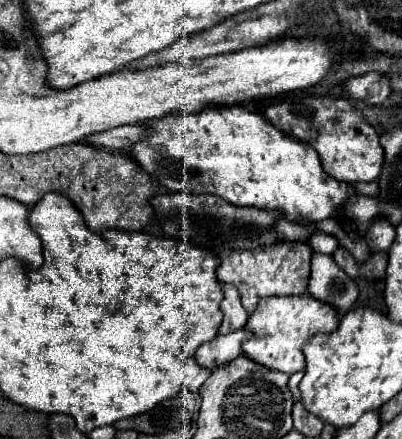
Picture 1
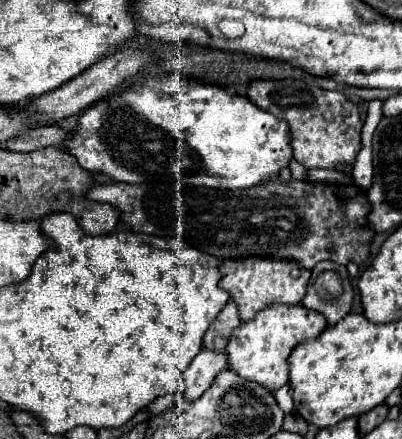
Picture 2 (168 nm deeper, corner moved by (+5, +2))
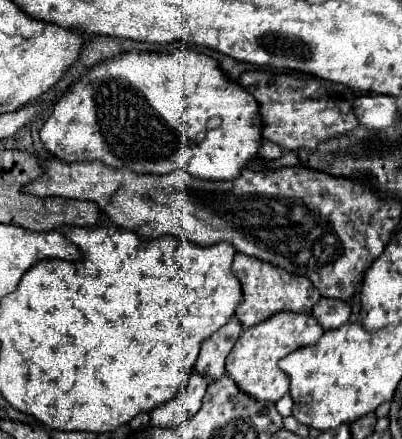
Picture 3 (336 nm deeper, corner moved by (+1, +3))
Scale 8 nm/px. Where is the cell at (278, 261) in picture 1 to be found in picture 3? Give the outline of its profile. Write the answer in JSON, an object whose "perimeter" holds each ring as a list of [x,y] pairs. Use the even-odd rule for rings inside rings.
{"perimeter":[[[236,254],[232,264],[234,274],[242,282],[244,290],[244,302],[236,308],[236,318],[240,320],[242,328],[256,326],[278,312],[296,312],[296,314],[310,314],[314,304],[320,300],[318,288],[304,276],[288,274],[272,264],[266,264],[264,260],[256,260],[246,254]]]}

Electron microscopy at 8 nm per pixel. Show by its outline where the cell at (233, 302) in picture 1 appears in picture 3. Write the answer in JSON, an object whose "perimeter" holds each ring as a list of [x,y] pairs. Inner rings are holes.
{"perimeter":[[[232,316],[226,326],[222,326],[216,334],[212,334],[208,340],[204,340],[194,370],[198,374],[206,376],[208,380],[218,380],[220,376],[224,376],[226,374],[226,370],[224,370],[226,356],[234,348],[234,342],[238,340],[240,332],[242,332],[242,326],[240,326],[238,318]]]}

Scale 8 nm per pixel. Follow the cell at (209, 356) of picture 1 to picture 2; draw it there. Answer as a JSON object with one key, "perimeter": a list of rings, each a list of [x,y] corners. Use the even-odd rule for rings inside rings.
{"perimeter":[[[202,349],[188,365],[188,369],[184,371],[184,383],[186,383],[186,391],[184,397],[186,399],[198,399],[216,379],[216,375],[226,367],[226,353],[216,353],[212,349]]]}

